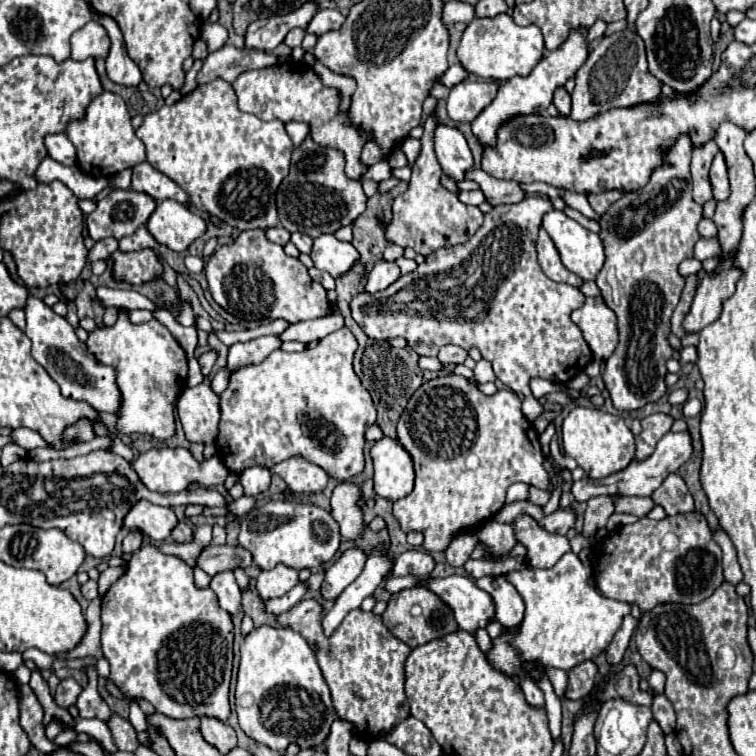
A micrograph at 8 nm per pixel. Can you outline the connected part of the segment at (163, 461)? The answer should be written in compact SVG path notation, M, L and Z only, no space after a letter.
M160 448L160 450L148 450L140 454L132 462L132 470L136 470L142 484L152 492L180 492L192 482L200 482L202 486L210 488L216 484L222 484L228 476L228 468L220 458L208 458L204 462L196 462L192 454L186 448Z

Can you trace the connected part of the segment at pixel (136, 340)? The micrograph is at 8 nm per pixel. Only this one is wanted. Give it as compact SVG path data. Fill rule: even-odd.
M120 314L114 326L100 326L100 330L90 332L86 346L100 364L110 364L118 370L116 382L122 394L118 430L122 434L150 434L158 440L174 436L174 406L186 382L188 364L182 346L170 330L158 320L136 326L128 322L126 314Z

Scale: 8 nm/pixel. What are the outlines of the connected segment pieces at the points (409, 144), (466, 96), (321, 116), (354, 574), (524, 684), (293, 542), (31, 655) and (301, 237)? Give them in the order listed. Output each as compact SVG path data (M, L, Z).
M406 138L404 142L402 142L402 152L406 154L406 160L408 160L408 166L412 168L414 166L414 162L416 162L416 158L420 156L420 140L416 140L416 138Z
M460 82L448 96L448 116L456 122L472 122L498 92L498 82Z
M276 64L264 70L250 70L240 74L232 88L238 96L238 108L250 112L262 120L282 120L282 122L308 122L312 126L310 136L322 146L332 146L346 156L348 178L358 178L366 168L360 166L360 150L366 142L366 134L350 126L346 114L338 114L338 92L326 88L308 64Z
M348 550L340 556L340 560L326 570L326 578L322 582L322 598L336 600L346 586L350 586L362 572L366 556L360 550Z
M520 678L518 682L520 682L520 688L522 688L524 696L526 696L526 702L530 706L534 706L534 708L544 708L544 692L534 684L534 680Z
M270 500L252 510L242 518L238 534L240 546L252 554L254 562L262 570L270 570L280 562L296 570L320 568L334 558L340 548L340 540L340 528L330 512L296 500Z
M36 648L24 650L24 652L22 652L22 658L24 658L24 660L32 660L40 670L44 670L44 668L50 670L50 666L52 666L52 662L54 662L54 658L52 658L50 654L46 654L46 652L42 652L42 650L36 650Z
M294 232L292 234L292 242L294 242L294 246L300 250L300 252L310 252L312 250L312 238L310 236L306 236L306 234L300 234L300 232Z

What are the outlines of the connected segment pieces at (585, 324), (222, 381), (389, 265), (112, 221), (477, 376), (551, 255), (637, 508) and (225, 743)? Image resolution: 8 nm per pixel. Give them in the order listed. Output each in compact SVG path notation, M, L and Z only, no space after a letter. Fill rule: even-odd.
M600 296L586 298L584 306L572 312L572 322L582 330L594 358L606 360L614 352L618 342L616 316Z
M222 368L220 372L216 372L216 376L212 378L212 390L216 392L216 394L222 394L226 388L228 388L228 378L230 378L230 372L228 372L228 368Z
M380 260L368 274L366 280L366 292L374 294L378 290L386 290L392 282L396 282L400 278L400 268L394 262L386 262Z
M112 190L96 204L96 210L88 214L88 234L92 240L102 240L108 236L120 240L132 234L138 226L146 224L154 208L154 198L144 192Z
M478 362L476 366L474 366L474 380L476 382L488 382L488 380L496 380L496 376L494 376L494 372L492 372L492 368L490 368L490 364L488 362Z
M540 228L540 236L538 236L538 242L536 242L536 248L538 248L540 266L542 266L542 270L544 270L544 274L548 278L552 278L554 282L570 284L570 286L580 286L582 284L582 278L578 278L574 272L570 272L562 264L560 254L558 254L552 238L548 236L548 232L544 228Z
M620 496L614 500L616 514L634 514L638 518L646 516L654 506L652 498L638 498L638 496Z
M202 718L200 732L204 740L212 744L220 754L228 754L232 748L236 748L236 732L216 718Z

